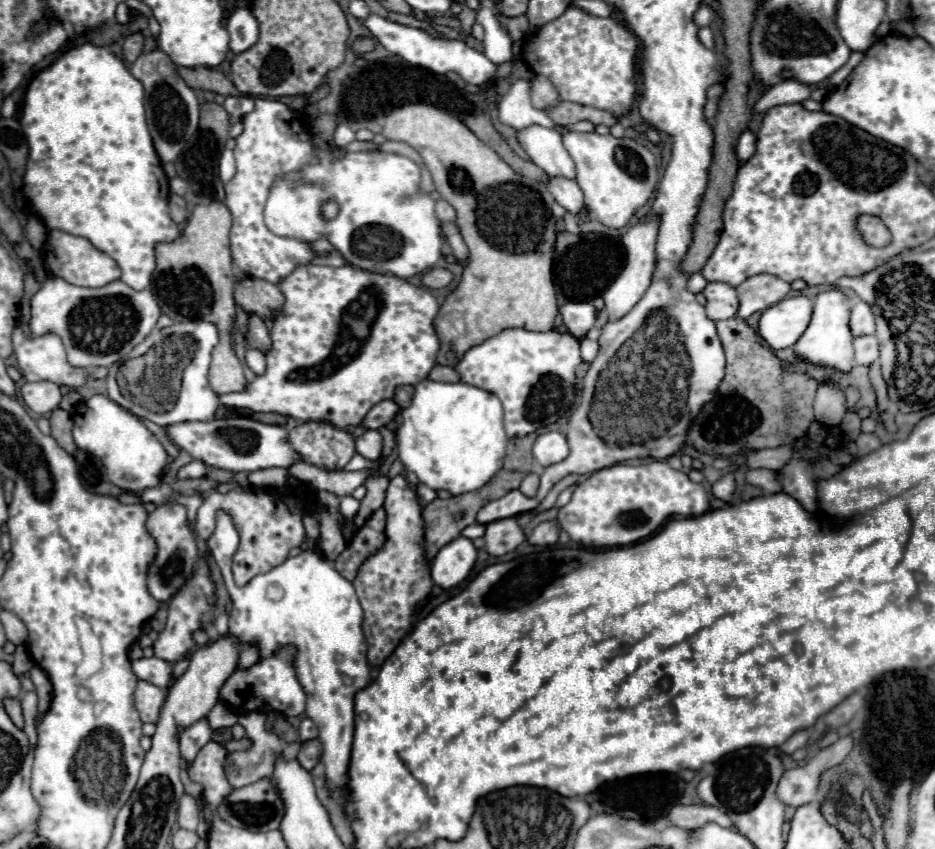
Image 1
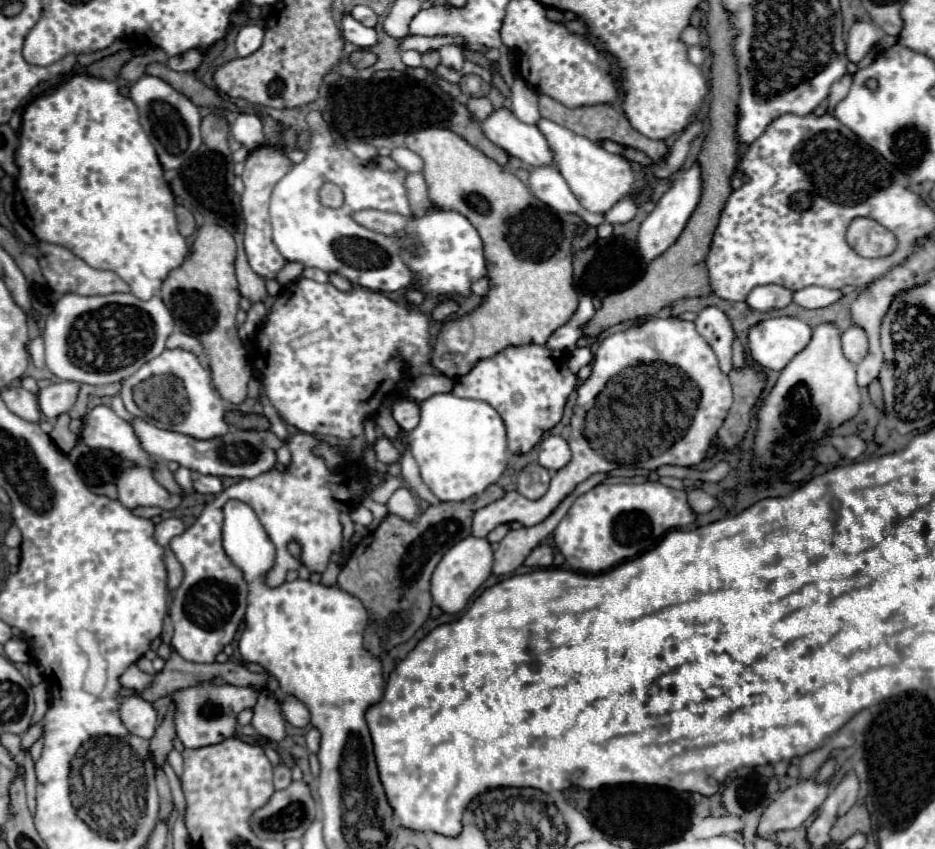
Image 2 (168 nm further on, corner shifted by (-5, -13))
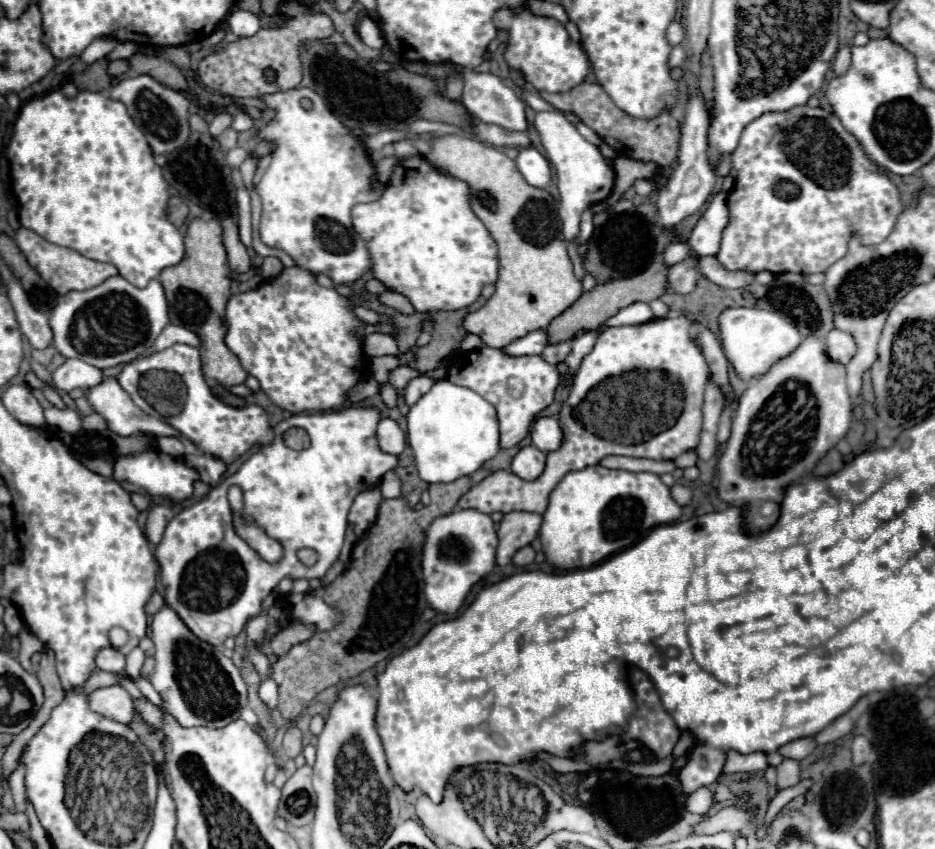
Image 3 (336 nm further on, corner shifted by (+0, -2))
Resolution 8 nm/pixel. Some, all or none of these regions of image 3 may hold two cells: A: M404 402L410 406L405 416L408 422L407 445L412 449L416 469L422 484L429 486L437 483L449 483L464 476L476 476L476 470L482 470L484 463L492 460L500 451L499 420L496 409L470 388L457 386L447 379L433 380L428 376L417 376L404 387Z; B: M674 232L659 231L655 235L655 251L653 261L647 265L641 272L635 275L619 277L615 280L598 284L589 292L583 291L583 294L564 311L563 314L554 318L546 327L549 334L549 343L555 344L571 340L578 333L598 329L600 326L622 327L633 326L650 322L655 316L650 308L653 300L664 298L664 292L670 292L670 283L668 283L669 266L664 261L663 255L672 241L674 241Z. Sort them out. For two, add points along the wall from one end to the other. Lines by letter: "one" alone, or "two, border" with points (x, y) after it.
A: two, border (434, 380), (429, 389), (410, 407)
B: two, border (649, 303), (646, 301), (634, 301), (618, 310), (605, 324)

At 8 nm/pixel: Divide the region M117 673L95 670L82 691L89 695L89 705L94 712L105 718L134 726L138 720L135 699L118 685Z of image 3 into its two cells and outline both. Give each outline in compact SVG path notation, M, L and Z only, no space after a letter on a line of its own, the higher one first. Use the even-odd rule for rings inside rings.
M95 670L94 673L88 678L82 691L92 693L94 690L99 690L99 688L107 688L109 686L117 686L118 678L117 673L105 672L105 670Z
M119 685L92 691L89 705L97 714L121 724L134 726L134 718L139 718L135 699Z

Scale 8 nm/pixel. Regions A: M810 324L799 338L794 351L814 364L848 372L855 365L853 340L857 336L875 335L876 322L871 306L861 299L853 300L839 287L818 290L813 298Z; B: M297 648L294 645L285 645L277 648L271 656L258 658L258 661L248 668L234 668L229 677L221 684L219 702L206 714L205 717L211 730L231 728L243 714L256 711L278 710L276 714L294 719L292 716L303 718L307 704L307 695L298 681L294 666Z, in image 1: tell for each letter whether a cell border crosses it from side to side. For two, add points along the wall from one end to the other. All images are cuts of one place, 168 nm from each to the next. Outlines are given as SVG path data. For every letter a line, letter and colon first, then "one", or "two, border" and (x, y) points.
A: two, border (855, 300), (849, 315), (850, 331), (855, 336)
B: two, border (219, 701), (225, 703), (239, 715)

